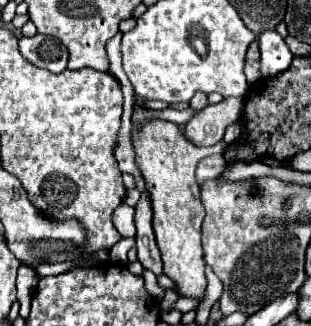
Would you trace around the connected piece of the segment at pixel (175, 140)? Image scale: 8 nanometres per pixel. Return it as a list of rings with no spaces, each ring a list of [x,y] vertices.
[[[152,120],[140,130],[132,128],[132,138],[136,146],[136,164],[146,182],[146,190],[152,198],[154,208],[154,232],[156,242],[164,262],[164,274],[174,282],[174,290],[178,296],[204,300],[206,292],[206,274],[204,274],[204,258],[200,244],[200,226],[206,216],[204,206],[200,202],[200,186],[196,182],[196,164],[210,154],[224,152],[226,144],[218,144],[212,148],[198,148],[188,142],[182,130],[164,120]]]

